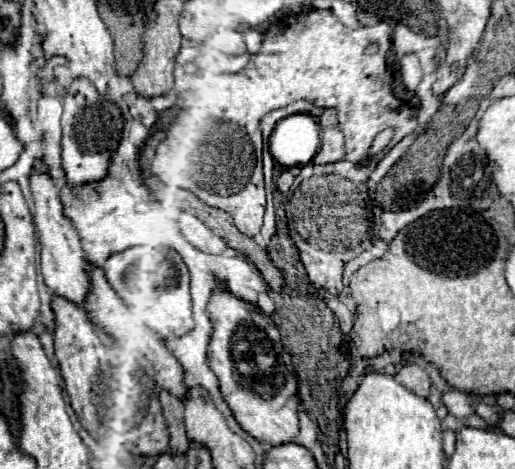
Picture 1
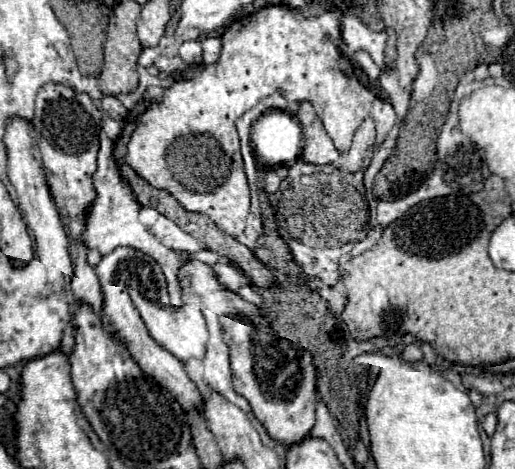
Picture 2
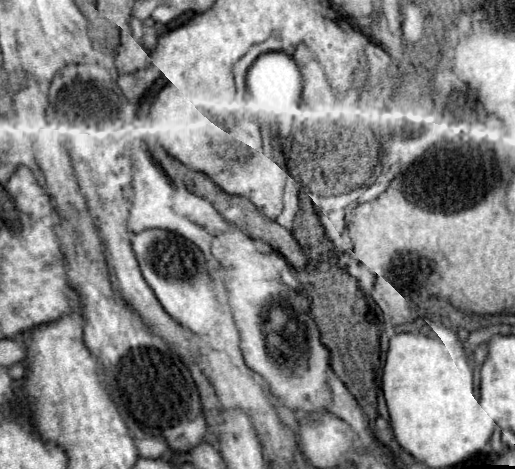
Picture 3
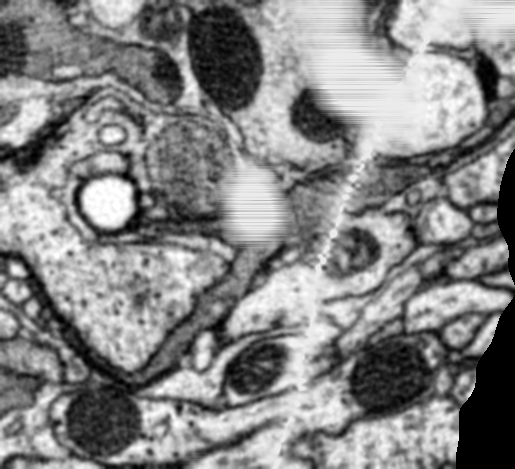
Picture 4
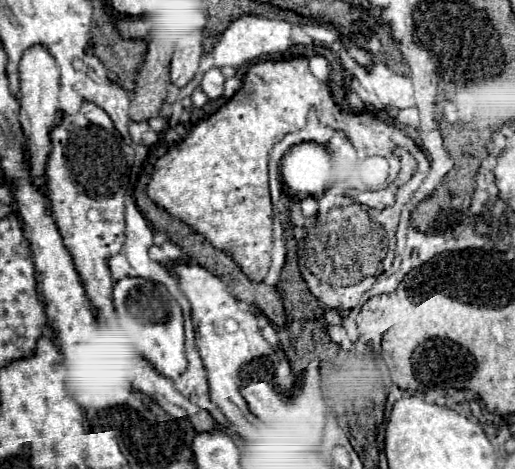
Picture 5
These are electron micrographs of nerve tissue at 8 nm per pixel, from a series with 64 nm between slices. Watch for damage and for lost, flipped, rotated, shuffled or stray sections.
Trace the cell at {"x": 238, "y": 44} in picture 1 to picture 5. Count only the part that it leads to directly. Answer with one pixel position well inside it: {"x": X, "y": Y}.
{"x": 213, "y": 82}

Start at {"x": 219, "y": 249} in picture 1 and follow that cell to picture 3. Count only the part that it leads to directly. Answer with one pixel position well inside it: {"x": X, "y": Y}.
{"x": 198, "y": 210}

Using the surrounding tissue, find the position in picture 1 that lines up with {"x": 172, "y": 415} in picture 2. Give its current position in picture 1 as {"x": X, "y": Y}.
{"x": 141, "y": 382}

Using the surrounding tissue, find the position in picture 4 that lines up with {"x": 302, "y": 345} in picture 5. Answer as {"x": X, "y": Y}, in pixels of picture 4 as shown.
{"x": 297, "y": 220}

